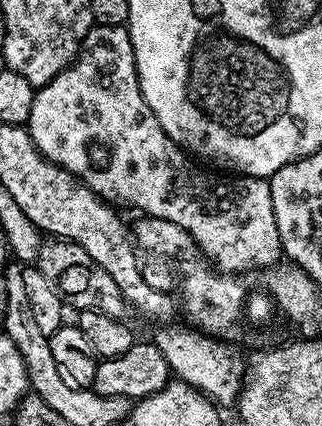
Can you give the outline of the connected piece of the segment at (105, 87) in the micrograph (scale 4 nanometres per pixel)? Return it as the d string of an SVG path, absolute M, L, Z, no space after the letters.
M94 25L93 29L87 32L87 36L81 41L81 50L77 53L76 58L73 59L72 64L63 72L55 75L47 85L40 87L34 93L27 129L31 140L35 144L35 148L48 162L53 162L56 166L63 167L68 174L73 174L88 190L95 192L100 198L104 198L106 202L116 204L118 207L125 205L134 206L135 209L141 210L137 212L140 212L142 215L162 217L163 220L169 220L179 225L180 228L185 229L193 237L197 249L205 255L206 259L218 271L239 275L246 272L257 272L264 267L272 266L282 261L283 251L281 241L279 240L279 228L275 224L275 208L271 204L271 188L268 181L263 178L250 178L248 176L225 176L229 178L221 178L218 182L213 182L212 176L207 171L200 170L196 166L198 163L192 157L187 156L186 151L176 146L169 139L167 132L163 132L159 120L155 120L151 108L147 108L147 100L143 100L143 96L141 95L139 80L137 79L137 69L135 68L133 45L129 39L129 31L125 26Z

